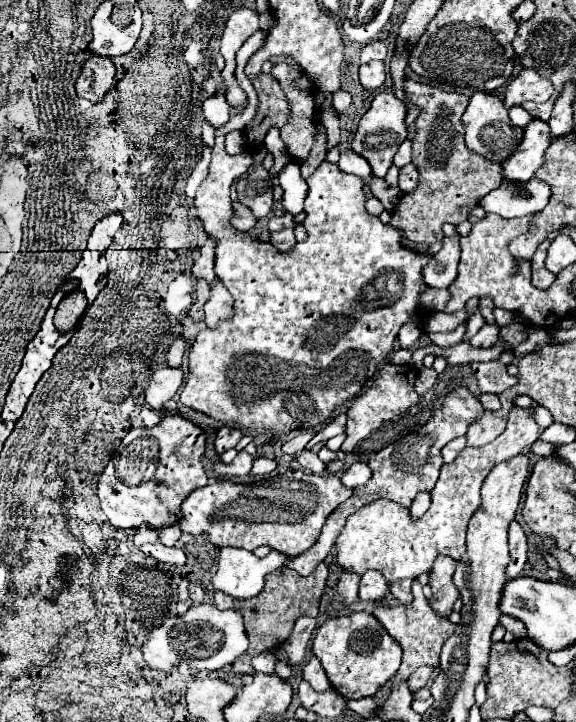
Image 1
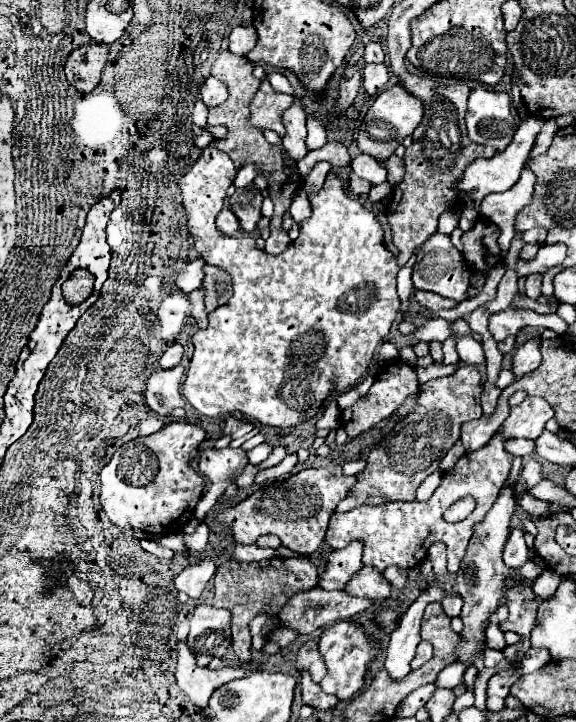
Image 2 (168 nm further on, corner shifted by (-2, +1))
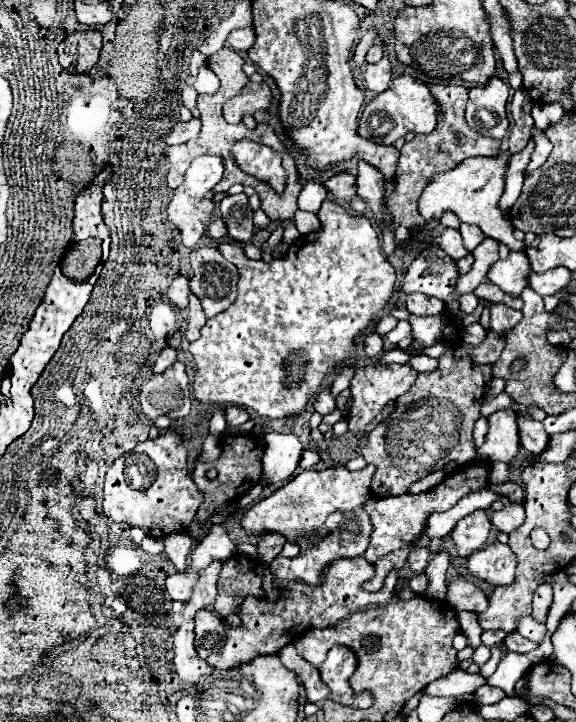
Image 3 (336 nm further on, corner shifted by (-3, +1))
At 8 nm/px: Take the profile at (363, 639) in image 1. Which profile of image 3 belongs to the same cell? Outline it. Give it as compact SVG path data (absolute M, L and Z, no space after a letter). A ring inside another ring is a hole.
M332 646L328 652L328 658L324 660L324 664L318 668L320 670L320 678L322 682L330 688L332 692L332 700L340 702L340 704L348 704L348 706L364 706L364 696L356 696L350 688L350 676L356 670L356 654L346 648L346 646Z

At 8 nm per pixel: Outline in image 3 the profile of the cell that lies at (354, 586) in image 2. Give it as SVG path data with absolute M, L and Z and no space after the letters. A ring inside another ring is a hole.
M364 556L354 560L336 560L336 564L330 564L324 576L324 584L320 588L308 588L304 584L294 584L286 588L286 598L270 604L266 598L254 598L248 596L244 604L238 610L238 616L242 620L242 628L230 628L228 640L222 648L220 660L214 664L218 670L230 670L236 666L242 666L256 656L262 654L276 654L280 648L292 644L304 628L326 628L334 626L340 620L348 618L350 614L364 610L372 604L386 604L394 598L394 586L398 580L398 572L390 572L386 576L384 588L380 592L368 592L362 588L366 580L374 578L374 566L366 562Z

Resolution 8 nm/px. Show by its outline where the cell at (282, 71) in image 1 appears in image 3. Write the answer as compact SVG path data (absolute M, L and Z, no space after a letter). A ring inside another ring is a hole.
M250 82L238 96L224 104L224 118L230 124L240 124L244 114L254 116L258 110L268 110L272 104L272 90L266 82Z

